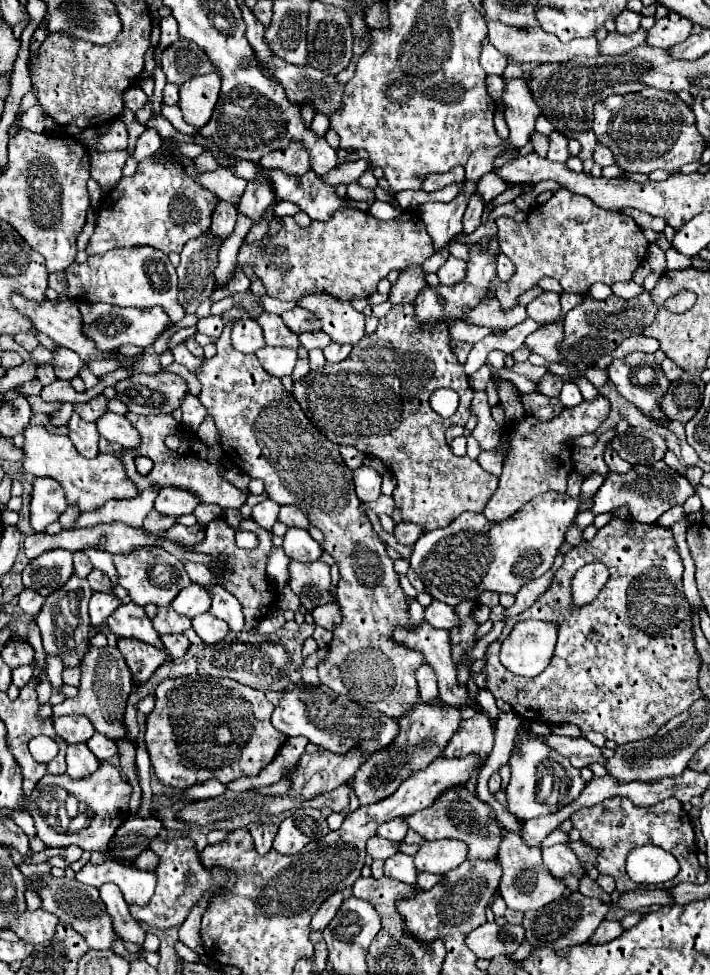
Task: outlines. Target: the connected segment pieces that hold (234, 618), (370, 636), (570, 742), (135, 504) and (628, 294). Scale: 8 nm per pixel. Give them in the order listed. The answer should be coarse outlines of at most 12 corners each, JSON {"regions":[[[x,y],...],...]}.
{"regions":[[[204,585],[212,599],[210,613],[242,631],[238,599],[220,585]],[[230,343],[196,371],[224,457],[340,567],[320,683],[400,717],[408,597],[338,445]],[[538,735],[578,769],[604,755],[584,737]],[[158,487],[130,499],[112,499],[84,511],[76,527],[126,521],[142,527],[154,509]],[[634,281],[612,285],[614,295],[632,299],[644,291]]]}

